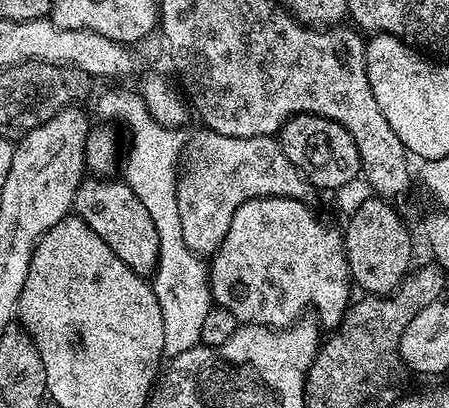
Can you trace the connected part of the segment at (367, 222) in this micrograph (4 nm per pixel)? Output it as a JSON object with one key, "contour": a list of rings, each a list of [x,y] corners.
{"contour":[[[372,196],[356,210],[356,214],[347,217],[347,226],[342,232],[351,279],[369,295],[394,292],[412,266],[411,231],[393,208],[389,201]]]}

